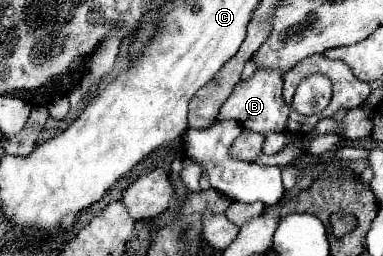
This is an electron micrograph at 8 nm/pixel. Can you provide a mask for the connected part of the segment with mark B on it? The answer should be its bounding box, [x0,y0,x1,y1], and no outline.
[217,69,291,133]

